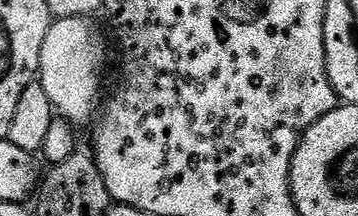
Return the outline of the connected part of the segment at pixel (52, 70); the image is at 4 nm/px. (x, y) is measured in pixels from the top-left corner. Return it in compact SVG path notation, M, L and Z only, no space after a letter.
M89 18L56 19L47 32L47 40L43 40L40 84L47 88L54 111L72 124L92 123L103 102L101 73L105 70L105 38L91 23Z

